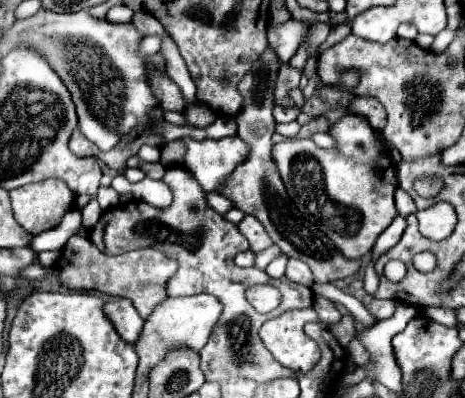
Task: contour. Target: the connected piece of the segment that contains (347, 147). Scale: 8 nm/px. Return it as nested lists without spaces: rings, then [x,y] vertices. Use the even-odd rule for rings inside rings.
[[[347,114],[345,118],[341,118],[335,126],[331,126],[329,134],[337,140],[337,148],[333,150],[323,150],[317,144],[313,144],[313,140],[289,138],[273,146],[273,158],[279,166],[287,194],[301,210],[301,214],[305,214],[309,222],[313,222],[323,234],[327,234],[329,240],[337,246],[337,250],[341,250],[345,258],[357,260],[363,254],[371,252],[377,236],[397,216],[393,200],[393,192],[397,188],[397,176],[395,176],[397,164],[387,156],[385,146],[379,140],[379,134],[357,114]]]

